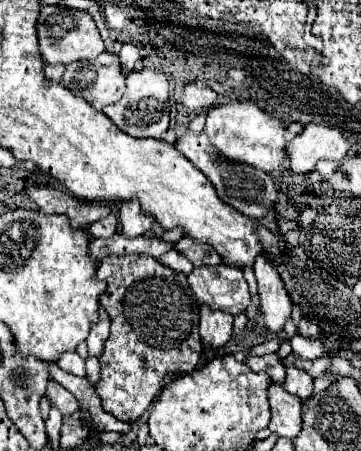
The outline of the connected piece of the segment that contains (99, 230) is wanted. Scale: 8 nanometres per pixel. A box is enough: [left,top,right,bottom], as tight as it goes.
[87,213,117,237]

